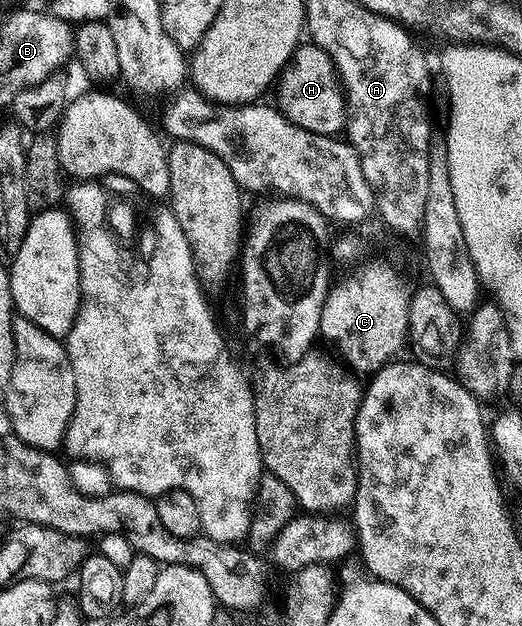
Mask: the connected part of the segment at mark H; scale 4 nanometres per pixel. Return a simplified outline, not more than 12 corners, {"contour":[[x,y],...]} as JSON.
{"contour":[[300,43],[277,77],[284,118],[338,137],[347,109],[335,64]]}

